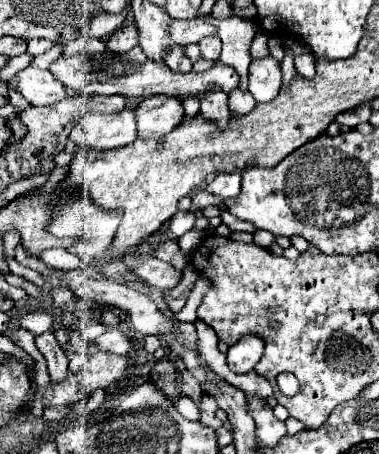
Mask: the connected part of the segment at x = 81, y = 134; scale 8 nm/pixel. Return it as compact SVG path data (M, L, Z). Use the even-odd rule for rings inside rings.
M128 106L116 114L86 114L72 130L70 140L84 148L118 150L136 140L134 108Z

